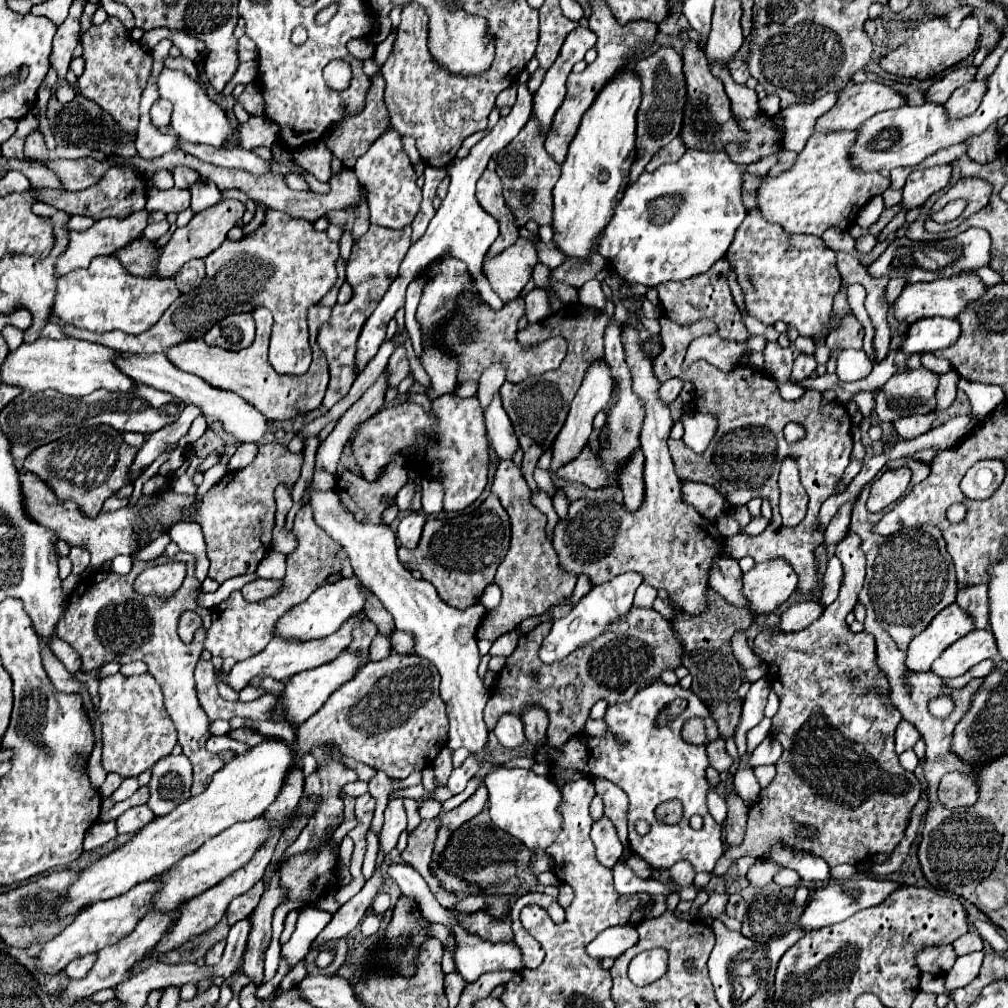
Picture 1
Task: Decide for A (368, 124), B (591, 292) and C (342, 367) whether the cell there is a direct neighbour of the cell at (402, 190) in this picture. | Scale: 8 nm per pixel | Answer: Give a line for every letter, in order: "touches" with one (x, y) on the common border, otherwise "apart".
A: touches (370, 146)
B: apart
C: touches (389, 227)

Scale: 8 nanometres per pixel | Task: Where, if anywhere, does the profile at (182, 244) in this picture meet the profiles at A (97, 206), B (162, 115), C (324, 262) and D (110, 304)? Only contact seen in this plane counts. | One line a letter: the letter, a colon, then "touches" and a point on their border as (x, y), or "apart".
A: apart
B: apart
C: touches (215, 249)
D: touches (163, 277)

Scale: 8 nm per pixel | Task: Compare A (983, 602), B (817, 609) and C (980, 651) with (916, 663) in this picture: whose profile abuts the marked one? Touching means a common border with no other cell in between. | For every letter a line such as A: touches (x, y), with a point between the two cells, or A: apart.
A: touches (967, 612)
B: apart
C: touches (950, 646)

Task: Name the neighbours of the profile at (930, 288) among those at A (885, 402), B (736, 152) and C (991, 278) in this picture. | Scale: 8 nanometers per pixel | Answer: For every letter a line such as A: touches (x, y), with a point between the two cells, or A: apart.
A: apart
B: apart
C: touches (979, 277)

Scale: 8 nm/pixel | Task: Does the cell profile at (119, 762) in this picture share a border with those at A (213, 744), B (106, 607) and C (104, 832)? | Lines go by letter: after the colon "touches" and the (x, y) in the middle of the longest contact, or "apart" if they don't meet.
A: apart
B: touches (163, 704)
C: apart

